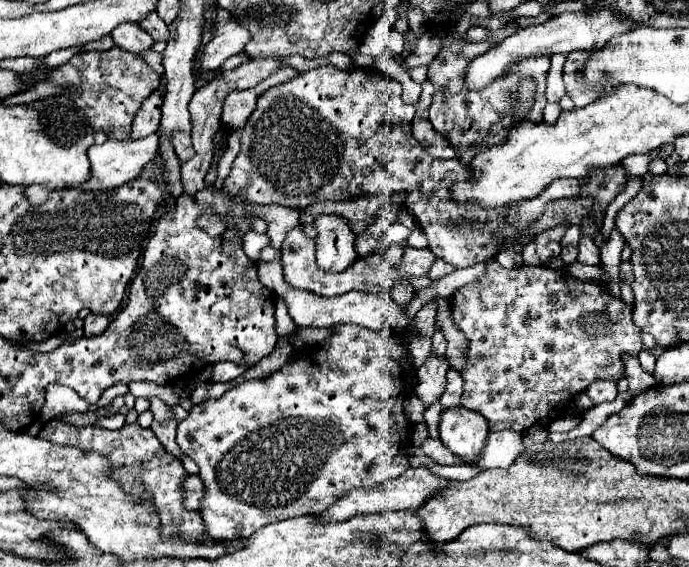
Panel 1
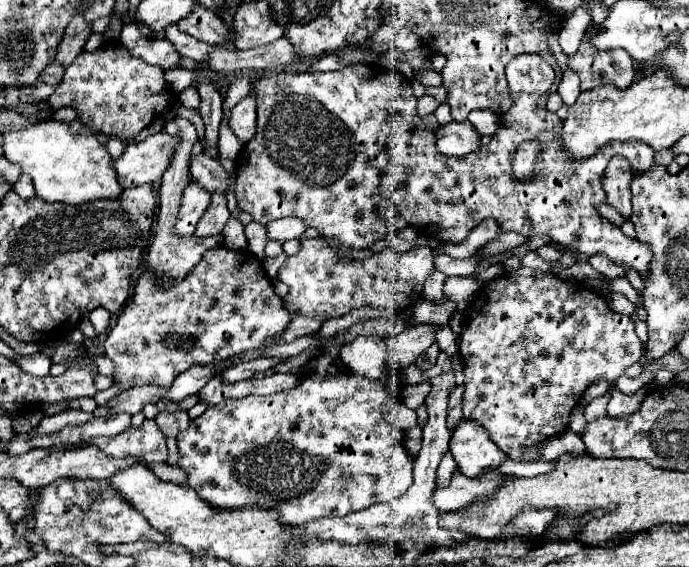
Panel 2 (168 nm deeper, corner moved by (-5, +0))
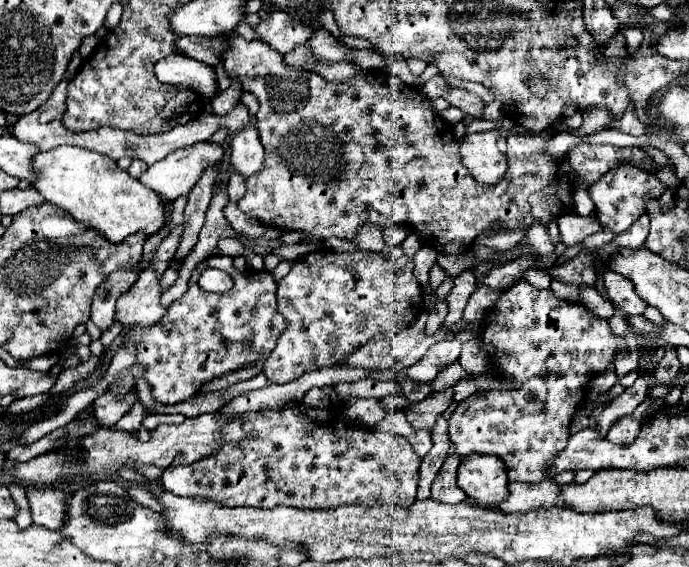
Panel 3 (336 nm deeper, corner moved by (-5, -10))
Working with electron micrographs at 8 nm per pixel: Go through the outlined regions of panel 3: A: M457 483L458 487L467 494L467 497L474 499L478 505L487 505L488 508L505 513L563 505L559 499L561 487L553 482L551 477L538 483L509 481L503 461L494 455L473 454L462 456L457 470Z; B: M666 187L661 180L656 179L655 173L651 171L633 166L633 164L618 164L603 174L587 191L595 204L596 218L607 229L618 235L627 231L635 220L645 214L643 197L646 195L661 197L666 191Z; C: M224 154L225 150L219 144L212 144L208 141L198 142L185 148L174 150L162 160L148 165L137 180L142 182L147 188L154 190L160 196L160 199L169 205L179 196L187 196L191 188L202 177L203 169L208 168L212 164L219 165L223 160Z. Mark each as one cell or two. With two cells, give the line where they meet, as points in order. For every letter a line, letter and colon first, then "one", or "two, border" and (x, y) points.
A: two, border (509, 481), (505, 497), (500, 501), (487, 505)
B: one
C: one

